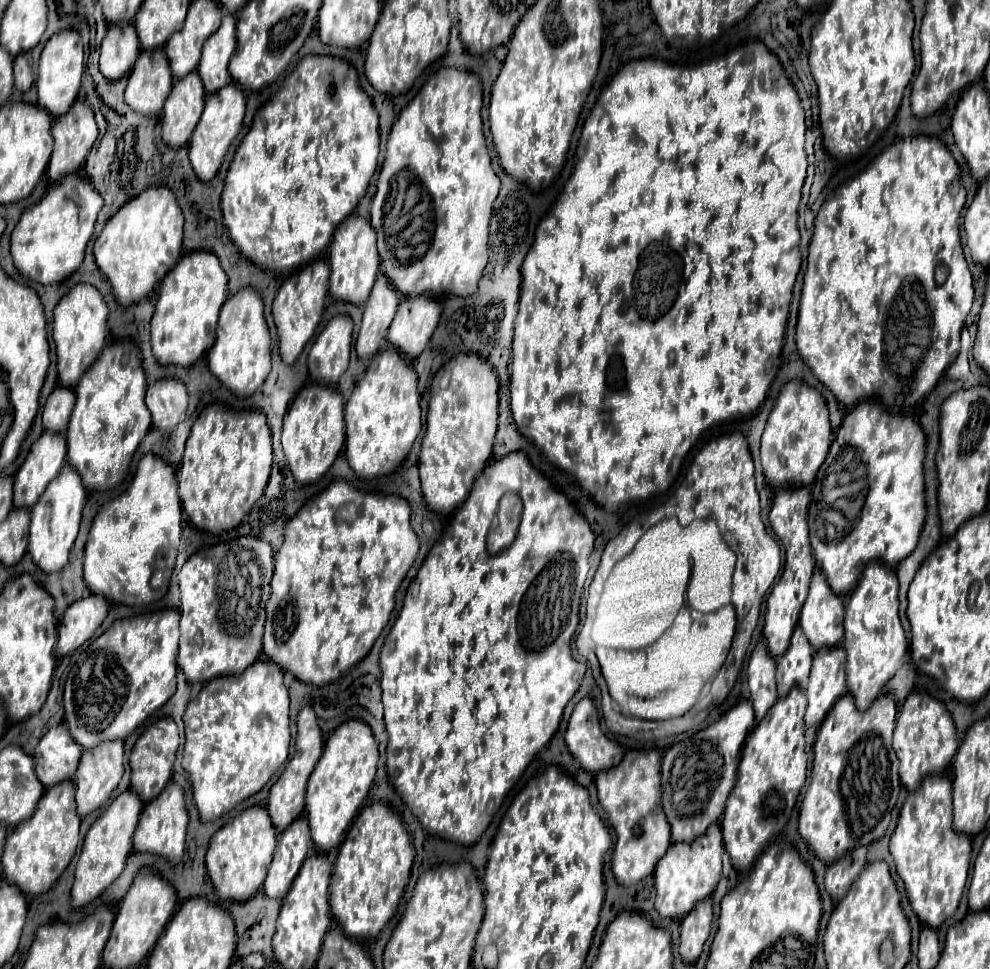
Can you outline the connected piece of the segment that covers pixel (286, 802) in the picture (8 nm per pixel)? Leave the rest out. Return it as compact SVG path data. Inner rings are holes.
M304 706L298 714L298 738L296 738L296 752L292 756L292 760L286 764L282 776L278 778L278 782L270 788L270 798L266 804L268 816L272 818L274 828L278 830L278 834L282 834L296 818L302 816L304 812L304 794L306 794L306 782L322 754L324 748L324 740L322 740L322 732L316 720L316 714L310 706Z

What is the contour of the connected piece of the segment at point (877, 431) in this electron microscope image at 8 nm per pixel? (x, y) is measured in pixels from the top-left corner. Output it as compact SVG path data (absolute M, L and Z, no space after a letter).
M862 402L842 422L836 440L830 448L826 462L818 474L830 474L830 466L850 450L858 458L858 466L866 470L866 502L862 502L862 514L858 514L858 526L842 538L842 542L822 542L814 530L810 530L810 544L814 558L834 594L850 594L862 576L862 570L870 560L884 562L886 566L898 566L918 544L918 536L926 518L924 500L924 446L926 438L920 426L910 416L892 416L882 406Z

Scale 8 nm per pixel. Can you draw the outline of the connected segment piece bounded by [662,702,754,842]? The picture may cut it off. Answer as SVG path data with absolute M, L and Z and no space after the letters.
M740 702L718 722L710 724L690 738L672 746L662 758L662 808L672 828L674 842L692 842L702 836L706 828L718 822L724 812L726 798L736 784L736 772L742 758L746 736L754 724L754 710L750 702Z

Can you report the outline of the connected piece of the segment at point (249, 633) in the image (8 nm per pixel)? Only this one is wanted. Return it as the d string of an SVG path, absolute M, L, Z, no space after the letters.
M252 536L218 544L188 558L180 578L180 654L178 664L190 684L216 676L242 674L262 650L266 602L274 572L274 552L268 542Z

